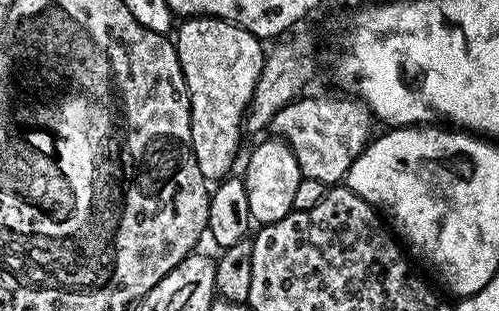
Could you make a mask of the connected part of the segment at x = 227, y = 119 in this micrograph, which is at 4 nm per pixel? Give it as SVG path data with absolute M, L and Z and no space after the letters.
M206 16L180 21L174 31L173 41L177 56L181 60L181 72L185 76L187 91L191 97L191 143L193 152L197 156L197 168L201 168L203 178L222 180L232 173L231 165L235 162L239 141L245 138L243 116L247 113L253 88L257 86L257 80L261 76L265 57L264 43L257 36L253 36L253 32L237 24Z

